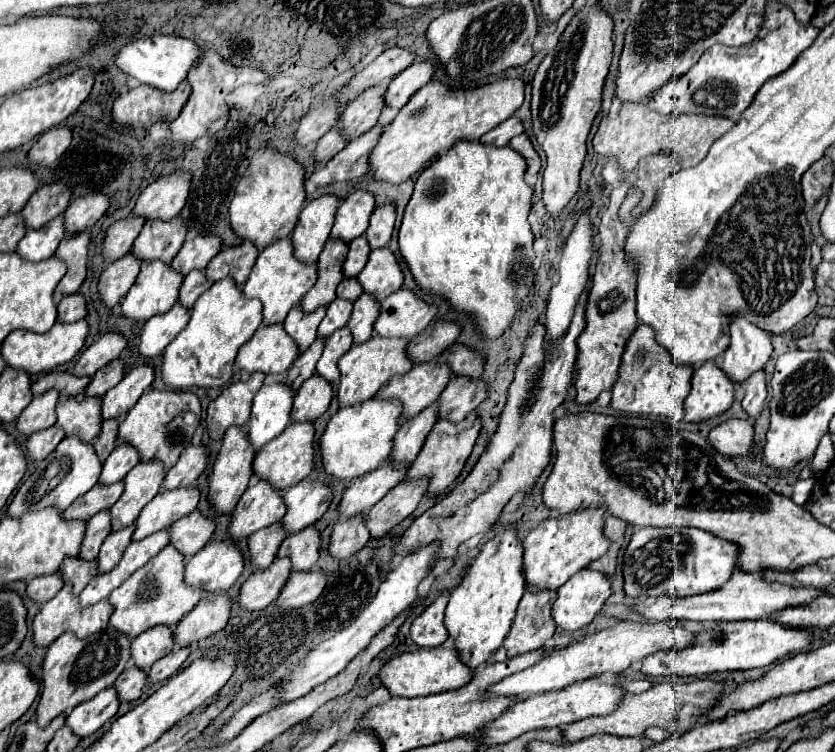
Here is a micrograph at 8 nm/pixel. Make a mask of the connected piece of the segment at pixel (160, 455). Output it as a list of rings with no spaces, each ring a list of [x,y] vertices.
[[[148,390],[140,396],[136,406],[120,422],[118,442],[128,442],[136,446],[142,456],[142,462],[160,460],[166,468],[172,468],[178,462],[178,456],[192,440],[194,430],[200,424],[200,400],[192,392],[184,390]]]

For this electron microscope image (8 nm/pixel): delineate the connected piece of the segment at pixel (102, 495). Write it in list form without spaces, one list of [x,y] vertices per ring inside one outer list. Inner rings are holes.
[[[124,480],[114,482],[114,484],[96,484],[92,490],[88,490],[84,496],[80,496],[76,502],[72,502],[64,510],[64,518],[68,520],[88,520],[96,512],[104,508],[112,508],[114,502],[122,496],[124,492]]]

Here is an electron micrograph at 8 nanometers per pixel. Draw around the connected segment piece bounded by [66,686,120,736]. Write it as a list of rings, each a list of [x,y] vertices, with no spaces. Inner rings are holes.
[[[104,688],[92,700],[76,706],[72,714],[68,714],[66,726],[70,726],[78,736],[90,736],[118,712],[118,706],[120,700],[116,688]]]

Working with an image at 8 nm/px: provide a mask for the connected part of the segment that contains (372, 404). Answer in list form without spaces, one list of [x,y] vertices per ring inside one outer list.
[[[370,398],[348,408],[340,408],[328,422],[326,432],[322,436],[322,458],[326,472],[340,480],[346,480],[358,478],[360,474],[372,472],[376,466],[384,464],[392,452],[392,442],[400,428],[400,420],[402,404],[396,398]]]

